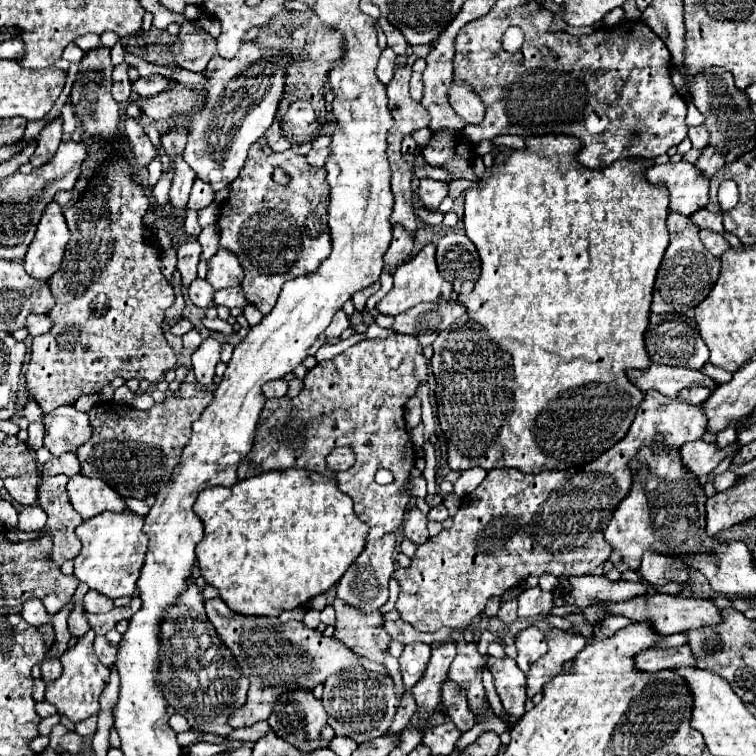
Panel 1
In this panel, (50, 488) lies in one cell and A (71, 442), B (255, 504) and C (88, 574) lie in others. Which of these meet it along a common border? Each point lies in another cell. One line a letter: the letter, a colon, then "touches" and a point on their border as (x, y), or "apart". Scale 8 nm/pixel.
A: apart
B: apart
C: touches (78, 538)

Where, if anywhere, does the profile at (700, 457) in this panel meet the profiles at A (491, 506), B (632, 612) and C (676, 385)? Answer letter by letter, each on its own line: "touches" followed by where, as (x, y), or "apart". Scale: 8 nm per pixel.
A: touches (688, 442)
B: apart
C: apart

